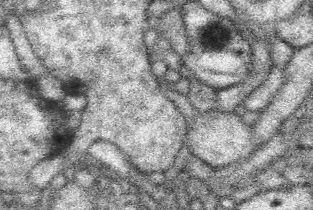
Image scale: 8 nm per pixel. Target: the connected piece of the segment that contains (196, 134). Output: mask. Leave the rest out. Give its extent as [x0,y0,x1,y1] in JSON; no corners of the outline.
[185,108,256,168]

